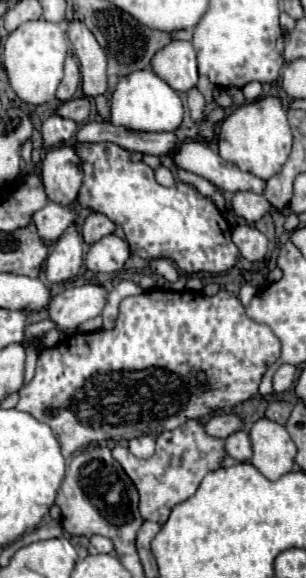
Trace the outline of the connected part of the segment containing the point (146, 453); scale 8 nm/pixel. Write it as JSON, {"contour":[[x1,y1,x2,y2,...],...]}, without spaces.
{"contour":[[138,436,136,440,128,442,128,450,136,456,136,458,150,458,154,454,154,438,152,436]]}

